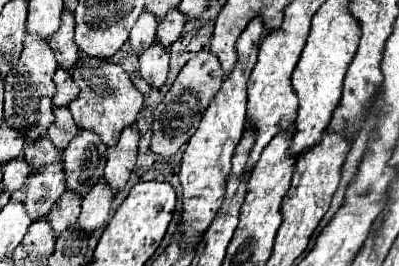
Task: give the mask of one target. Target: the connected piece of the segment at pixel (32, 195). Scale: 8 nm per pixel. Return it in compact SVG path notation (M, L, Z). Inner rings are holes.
M62 160L52 164L42 164L32 170L26 184L24 206L32 220L44 218L50 212L50 206L66 190L66 178L62 174Z

